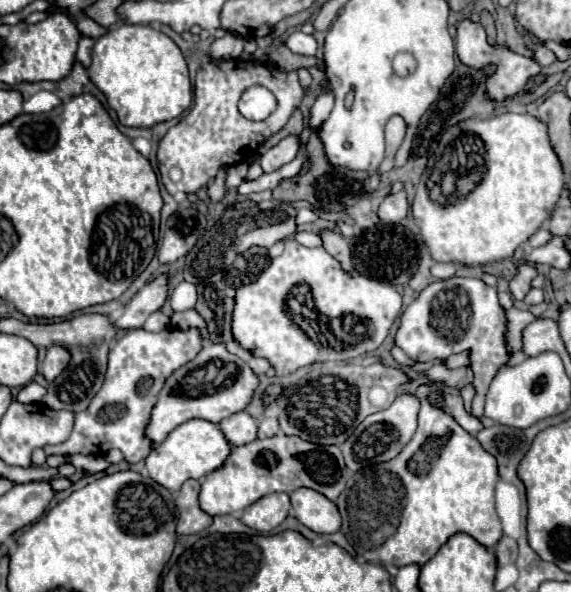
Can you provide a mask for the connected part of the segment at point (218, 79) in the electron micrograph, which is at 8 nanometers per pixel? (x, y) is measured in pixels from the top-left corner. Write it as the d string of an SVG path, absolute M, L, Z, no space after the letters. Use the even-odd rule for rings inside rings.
M205 60L195 78L195 104L191 112L171 126L159 142L157 160L167 192L197 194L215 178L219 168L251 160L257 148L287 124L293 108L301 100L303 88L295 72L283 74L281 78L269 66L255 60ZM253 84L267 86L277 98L277 112L263 122L245 120L237 110L239 96Z

